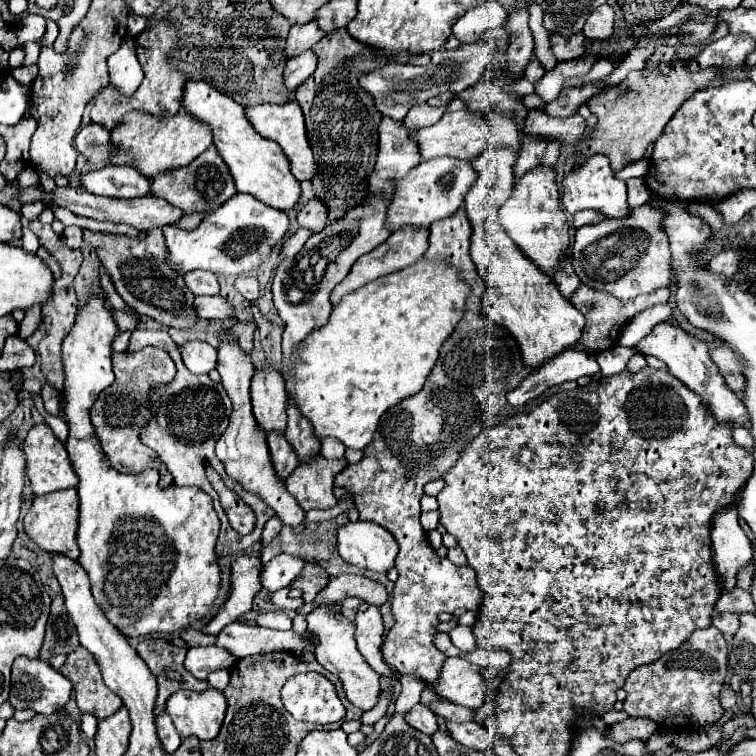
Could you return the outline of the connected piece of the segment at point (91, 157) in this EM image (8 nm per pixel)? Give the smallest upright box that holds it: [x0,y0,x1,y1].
[75,123,117,165]

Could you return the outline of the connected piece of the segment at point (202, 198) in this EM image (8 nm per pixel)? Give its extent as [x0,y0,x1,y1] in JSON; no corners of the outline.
[153,145,237,215]

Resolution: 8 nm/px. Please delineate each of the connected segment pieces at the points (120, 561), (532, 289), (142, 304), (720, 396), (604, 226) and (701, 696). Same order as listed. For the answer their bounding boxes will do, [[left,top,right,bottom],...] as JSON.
[[63,289,221,637],[465,149,585,371],[83,229,197,331],[637,323,749,423],[573,205,673,299],[623,625,727,725]]

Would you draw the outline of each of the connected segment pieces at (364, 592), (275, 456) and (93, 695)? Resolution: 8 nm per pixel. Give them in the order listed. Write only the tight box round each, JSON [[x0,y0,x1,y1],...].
[[317,573,387,607],[267,431,299,479],[61,645,123,719]]

